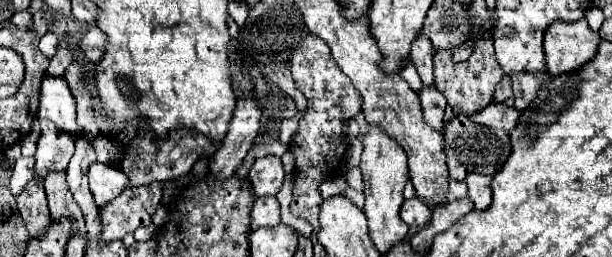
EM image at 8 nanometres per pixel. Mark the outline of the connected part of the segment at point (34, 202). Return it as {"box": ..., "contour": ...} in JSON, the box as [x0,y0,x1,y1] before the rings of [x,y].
{"box":[17,180,51,240],"contour":[[[31,180],[25,186],[25,190],[17,196],[17,208],[21,212],[21,218],[29,232],[29,238],[39,240],[45,234],[45,230],[51,226],[47,194],[39,180]]]}

